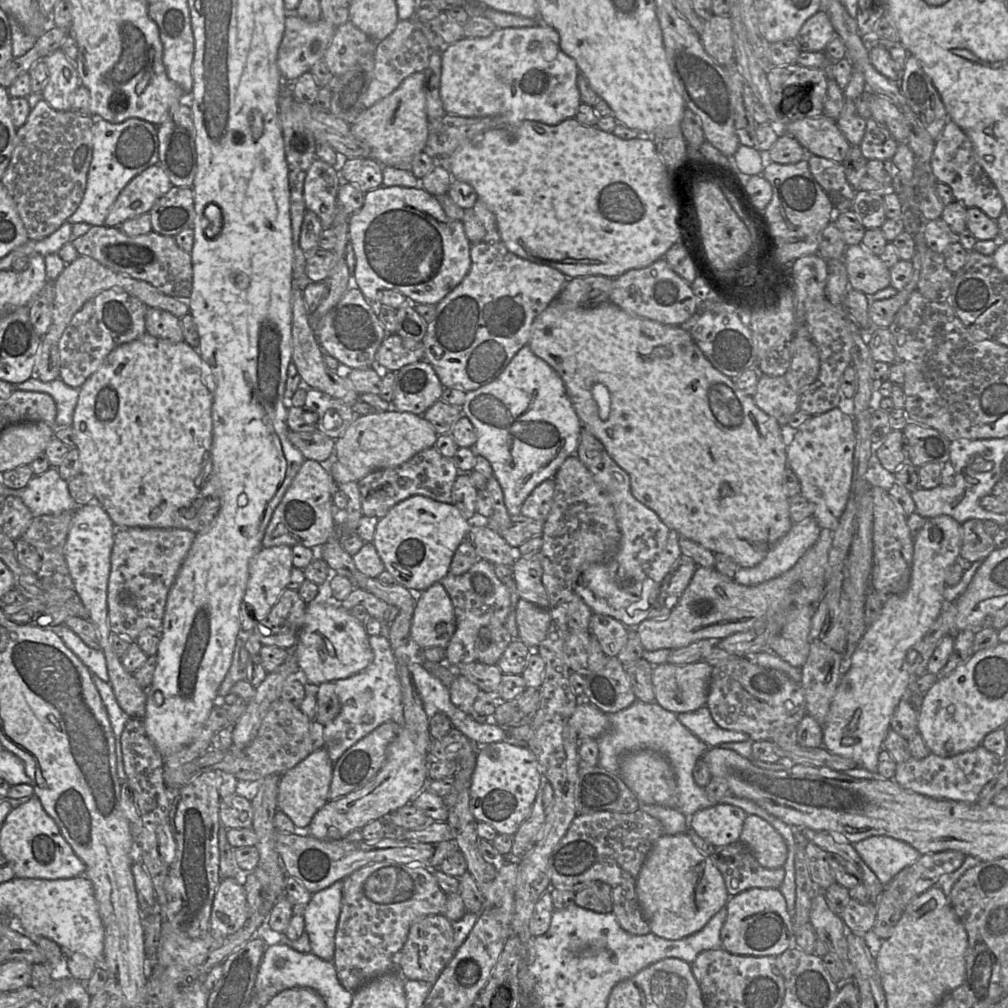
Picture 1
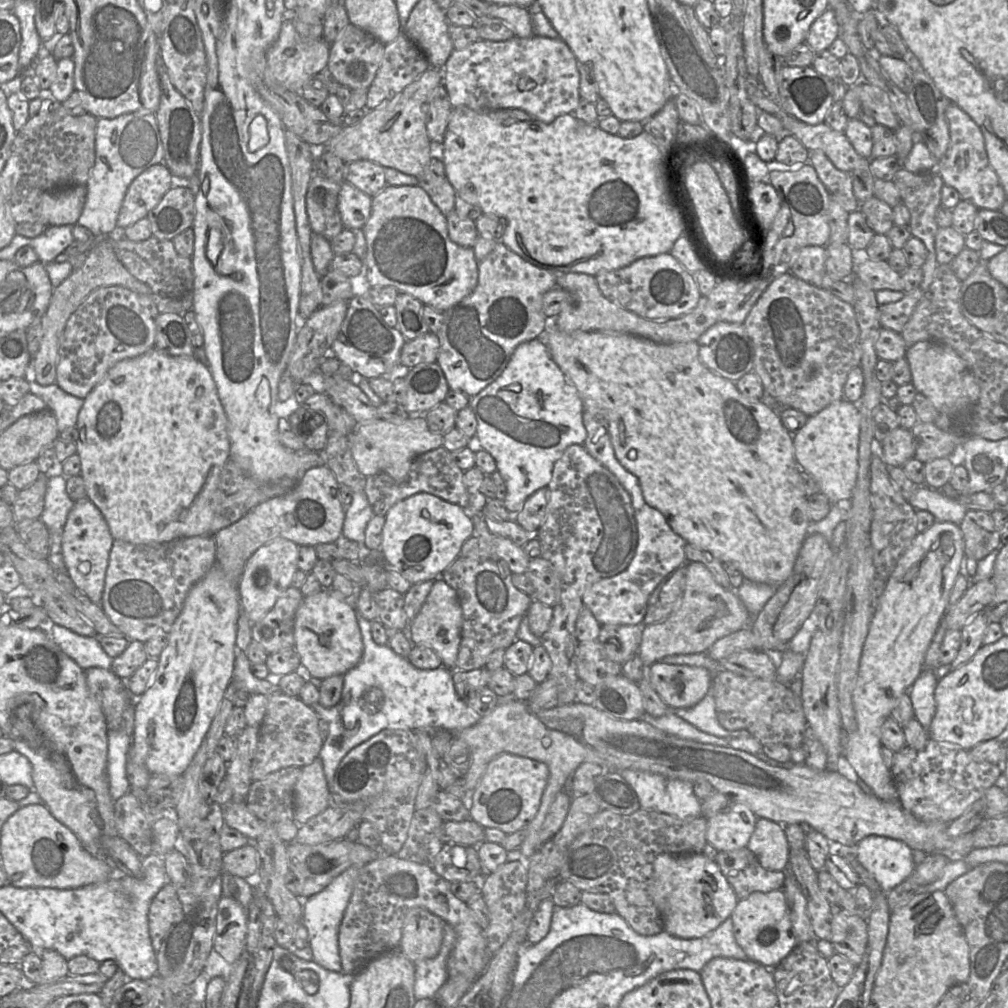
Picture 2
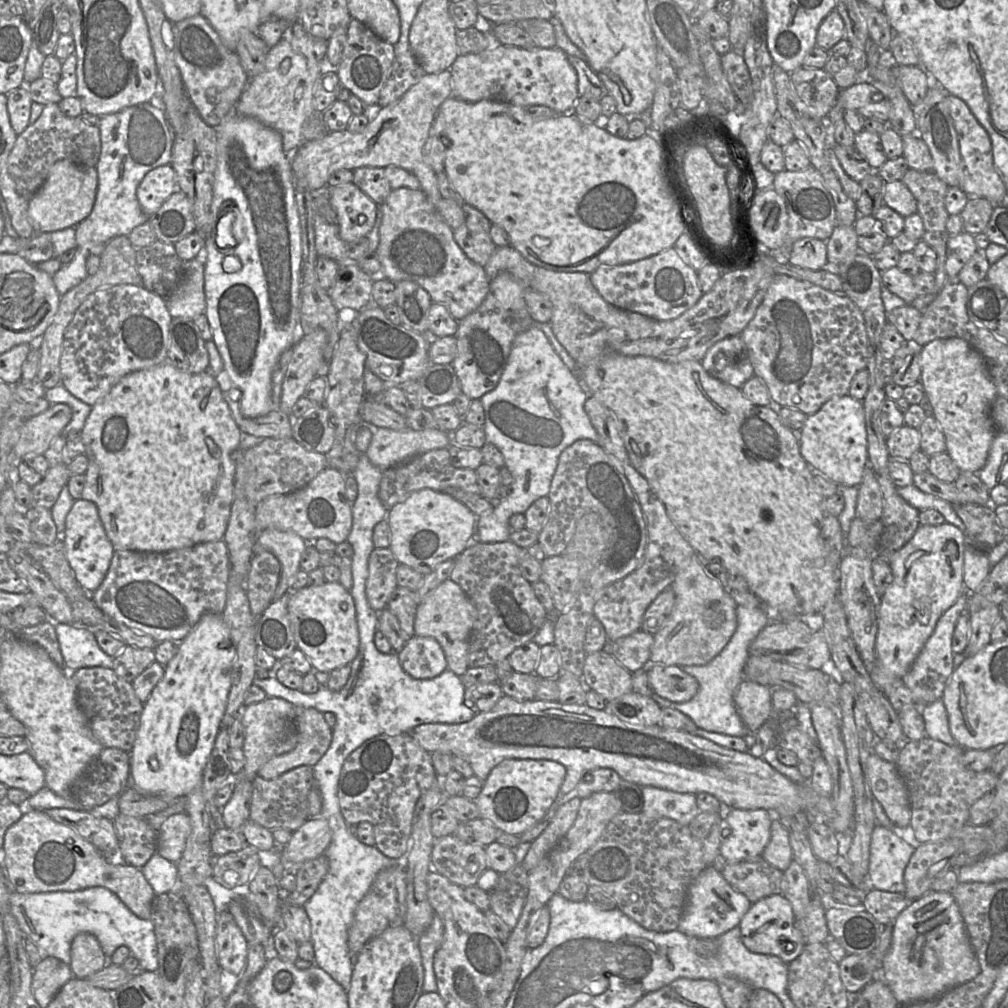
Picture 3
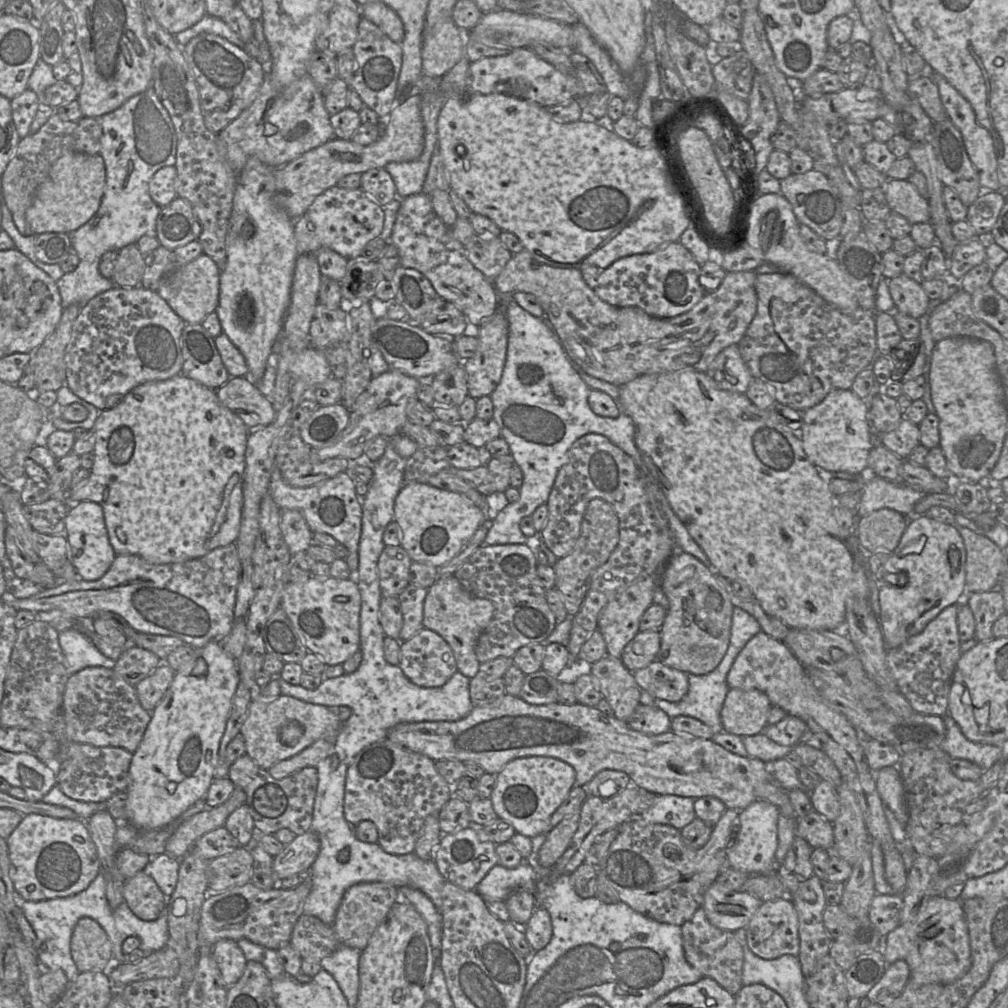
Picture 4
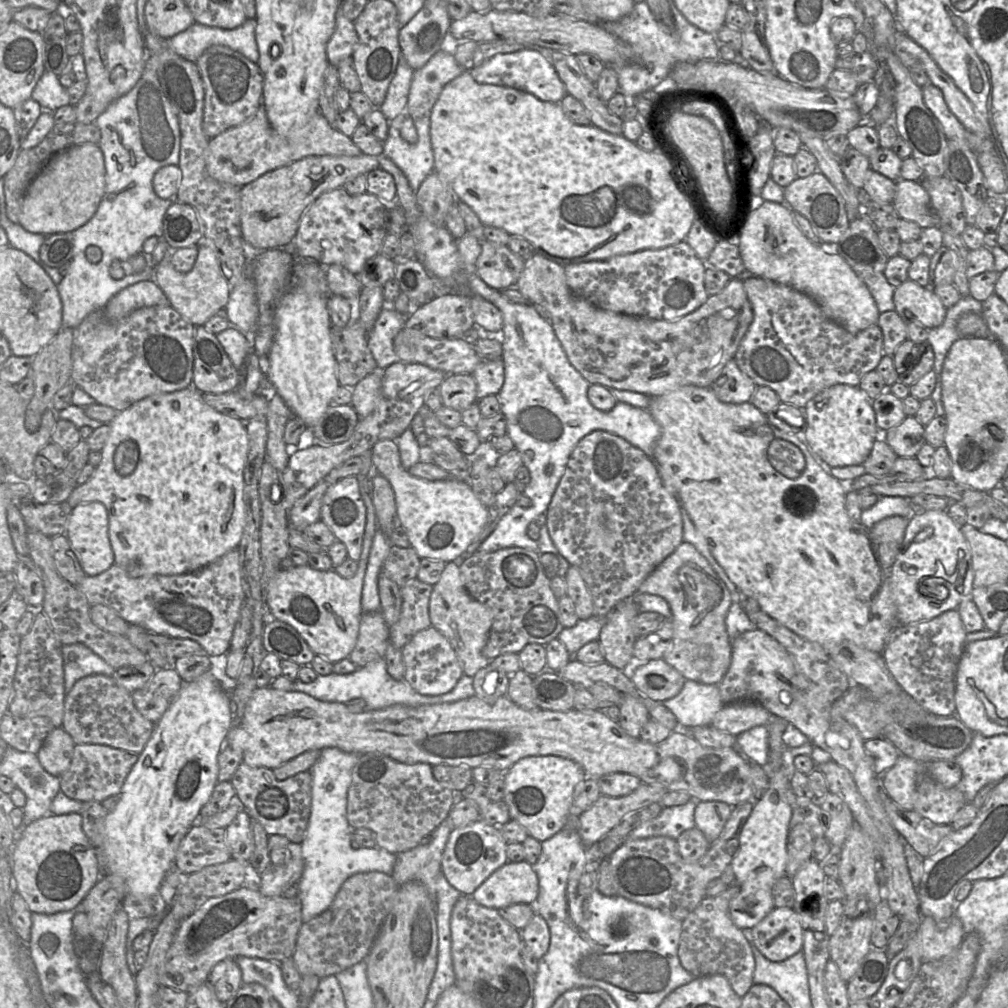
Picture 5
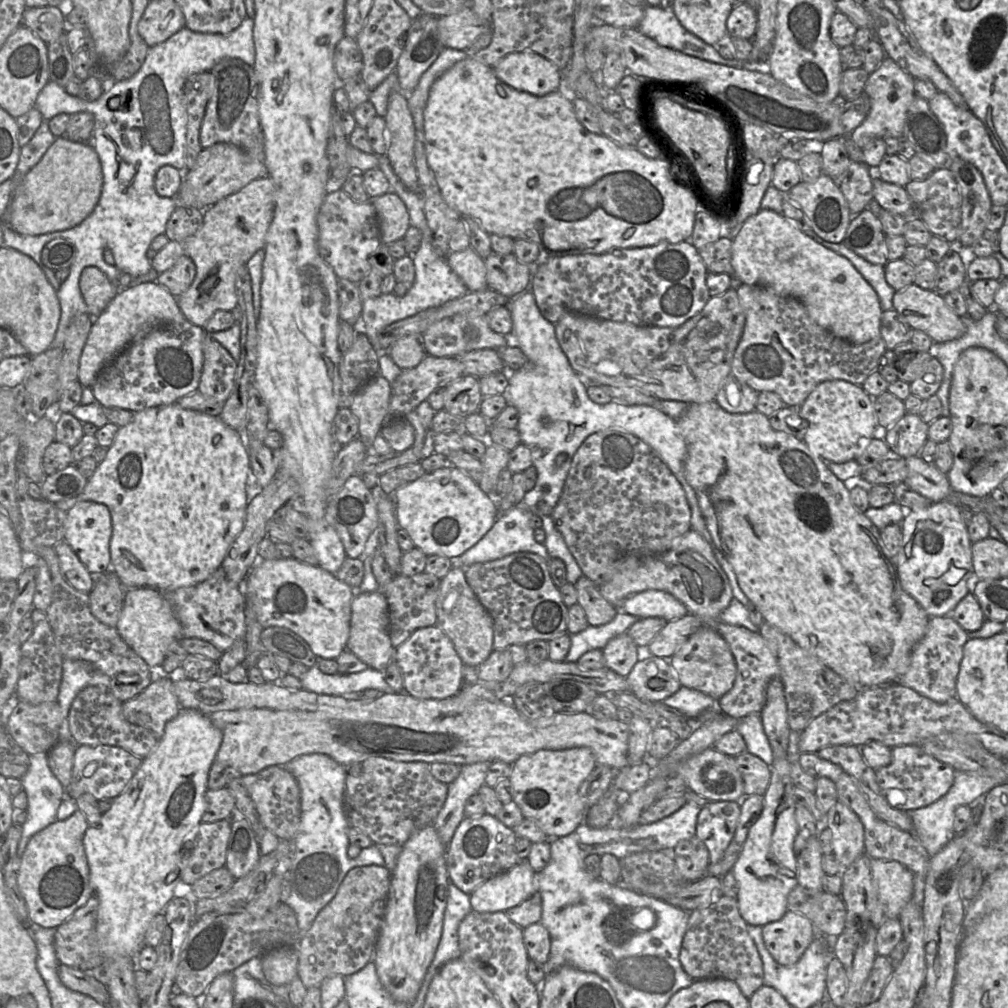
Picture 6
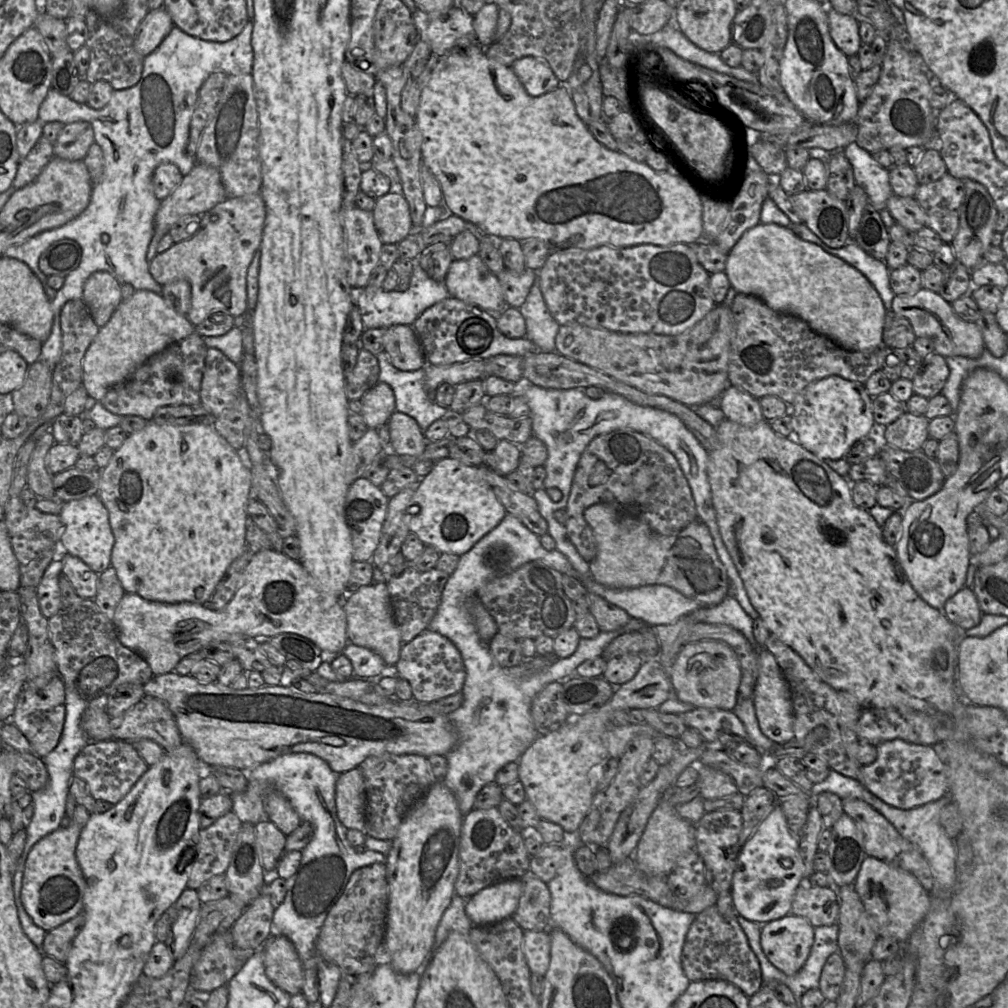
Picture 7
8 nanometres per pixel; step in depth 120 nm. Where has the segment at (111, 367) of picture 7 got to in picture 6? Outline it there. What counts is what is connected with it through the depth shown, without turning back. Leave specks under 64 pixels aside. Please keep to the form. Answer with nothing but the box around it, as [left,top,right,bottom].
[78,282,187,387]

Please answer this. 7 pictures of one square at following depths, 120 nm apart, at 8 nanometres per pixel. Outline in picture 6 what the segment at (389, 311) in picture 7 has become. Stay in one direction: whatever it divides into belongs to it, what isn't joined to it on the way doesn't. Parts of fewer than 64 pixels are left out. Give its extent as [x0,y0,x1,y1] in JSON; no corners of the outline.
[358,213,469,353]

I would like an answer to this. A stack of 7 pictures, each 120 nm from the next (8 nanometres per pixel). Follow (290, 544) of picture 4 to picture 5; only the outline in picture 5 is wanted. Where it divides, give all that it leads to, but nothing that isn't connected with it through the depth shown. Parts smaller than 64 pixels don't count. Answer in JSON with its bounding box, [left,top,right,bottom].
[287,480,330,532]

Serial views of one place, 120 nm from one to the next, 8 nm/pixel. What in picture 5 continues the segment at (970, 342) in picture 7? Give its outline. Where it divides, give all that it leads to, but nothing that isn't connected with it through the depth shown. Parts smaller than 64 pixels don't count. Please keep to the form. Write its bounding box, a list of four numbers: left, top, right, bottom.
[894,279,947,329]

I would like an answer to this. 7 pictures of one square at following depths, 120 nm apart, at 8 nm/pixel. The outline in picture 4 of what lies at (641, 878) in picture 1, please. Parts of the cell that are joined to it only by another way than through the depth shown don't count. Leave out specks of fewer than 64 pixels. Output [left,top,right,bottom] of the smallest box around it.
[701,882,761,932]

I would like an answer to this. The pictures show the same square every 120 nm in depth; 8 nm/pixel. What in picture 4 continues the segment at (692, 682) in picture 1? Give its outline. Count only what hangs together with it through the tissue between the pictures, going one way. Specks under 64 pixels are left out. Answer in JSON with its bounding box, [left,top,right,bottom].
[634,659,689,702]

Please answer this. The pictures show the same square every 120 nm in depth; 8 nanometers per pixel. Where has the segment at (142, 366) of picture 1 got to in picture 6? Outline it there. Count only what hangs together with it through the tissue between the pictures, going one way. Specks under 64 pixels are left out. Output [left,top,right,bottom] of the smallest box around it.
[54,402,250,592]

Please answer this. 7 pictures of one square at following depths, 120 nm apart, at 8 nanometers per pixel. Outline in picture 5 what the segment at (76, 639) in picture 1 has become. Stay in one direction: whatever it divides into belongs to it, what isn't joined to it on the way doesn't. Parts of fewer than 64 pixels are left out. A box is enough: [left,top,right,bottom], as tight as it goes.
[62,643,115,694]

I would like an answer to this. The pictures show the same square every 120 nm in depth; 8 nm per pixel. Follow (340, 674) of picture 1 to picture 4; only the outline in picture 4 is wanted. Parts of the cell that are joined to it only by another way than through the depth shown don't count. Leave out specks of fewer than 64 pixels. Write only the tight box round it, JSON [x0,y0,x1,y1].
[280,576,361,665]

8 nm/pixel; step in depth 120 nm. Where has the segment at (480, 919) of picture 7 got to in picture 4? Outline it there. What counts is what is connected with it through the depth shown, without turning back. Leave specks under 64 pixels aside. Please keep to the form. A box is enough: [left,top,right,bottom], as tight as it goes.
[475,862,538,901]

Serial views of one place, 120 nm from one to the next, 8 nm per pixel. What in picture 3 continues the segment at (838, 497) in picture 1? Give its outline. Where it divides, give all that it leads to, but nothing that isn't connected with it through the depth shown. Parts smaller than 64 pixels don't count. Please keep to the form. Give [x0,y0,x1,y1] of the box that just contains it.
[800,395,868,487]

